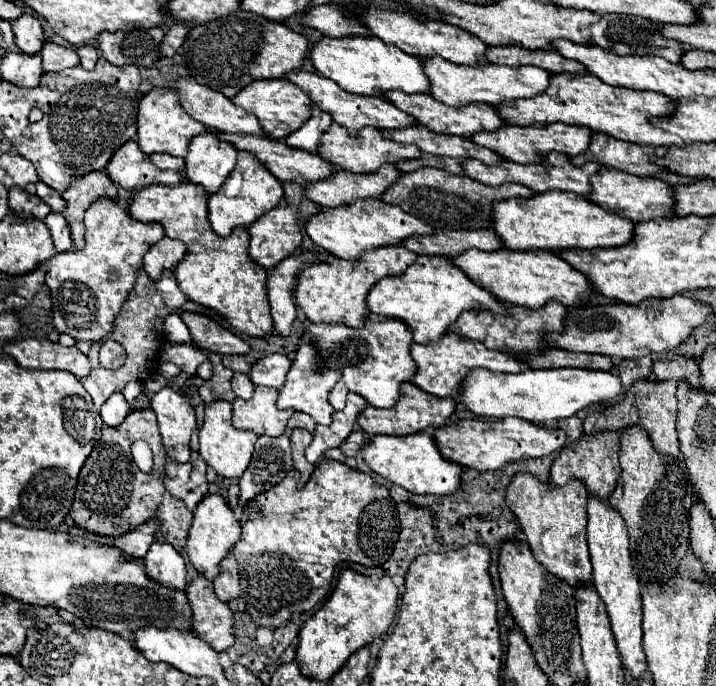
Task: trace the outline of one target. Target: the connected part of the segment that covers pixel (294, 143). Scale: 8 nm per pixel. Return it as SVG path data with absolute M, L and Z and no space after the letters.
M313 105L311 119L301 129L297 129L295 133L291 133L285 143L289 147L295 147L295 149L303 149L303 151L309 151L309 153L317 153L319 139L321 139L321 135L325 133L325 129L331 123L333 123L333 119L329 117L329 113L325 113L323 109L317 109L317 105Z

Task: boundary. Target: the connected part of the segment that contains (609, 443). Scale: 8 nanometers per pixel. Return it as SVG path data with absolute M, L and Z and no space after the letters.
M607 431L601 435L593 435L593 437L583 435L577 443L565 445L561 455L551 465L553 485L563 487L565 483L579 479L587 487L589 495L597 497L599 501L607 501L611 497L619 481L619 475L621 475L621 469L619 469L619 433L617 431Z

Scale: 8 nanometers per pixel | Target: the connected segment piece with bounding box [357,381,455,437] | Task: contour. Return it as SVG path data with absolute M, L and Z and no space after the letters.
M411 381L403 383L399 389L399 401L395 403L395 407L391 409L377 409L377 407L365 407L365 411L359 415L359 425L365 433L369 435L411 435L411 433L419 433L419 431L431 431L431 429L439 429L447 423L447 419L453 415L455 411L455 399L441 399L435 395L425 393L423 389L415 387Z

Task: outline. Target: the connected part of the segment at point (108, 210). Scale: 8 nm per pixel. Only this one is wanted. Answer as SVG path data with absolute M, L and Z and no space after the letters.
M97 199L85 211L85 249L57 253L47 261L45 283L53 295L53 325L59 333L69 333L81 341L101 341L111 331L115 315L135 283L135 271L143 265L143 255L163 239L161 223L141 223L133 219L117 199Z

